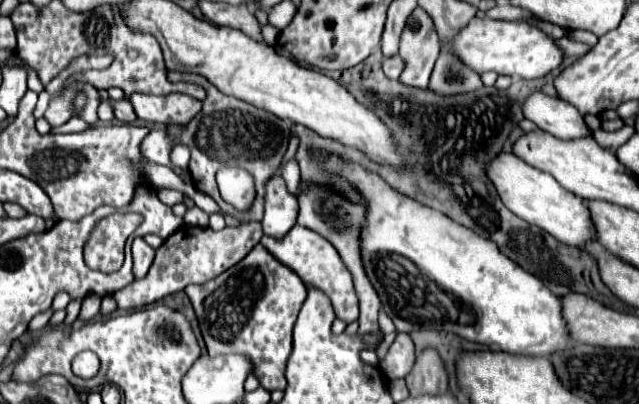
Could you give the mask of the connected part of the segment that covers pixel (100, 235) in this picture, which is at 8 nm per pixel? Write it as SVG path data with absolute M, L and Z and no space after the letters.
M116 213L101 220L85 244L84 259L87 266L101 272L119 270L123 264L125 240L142 220L142 216L137 213Z

